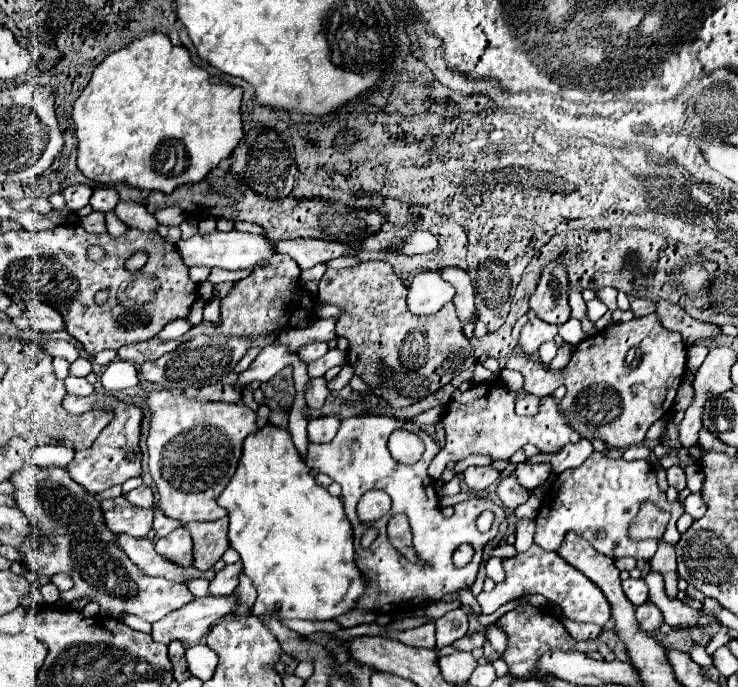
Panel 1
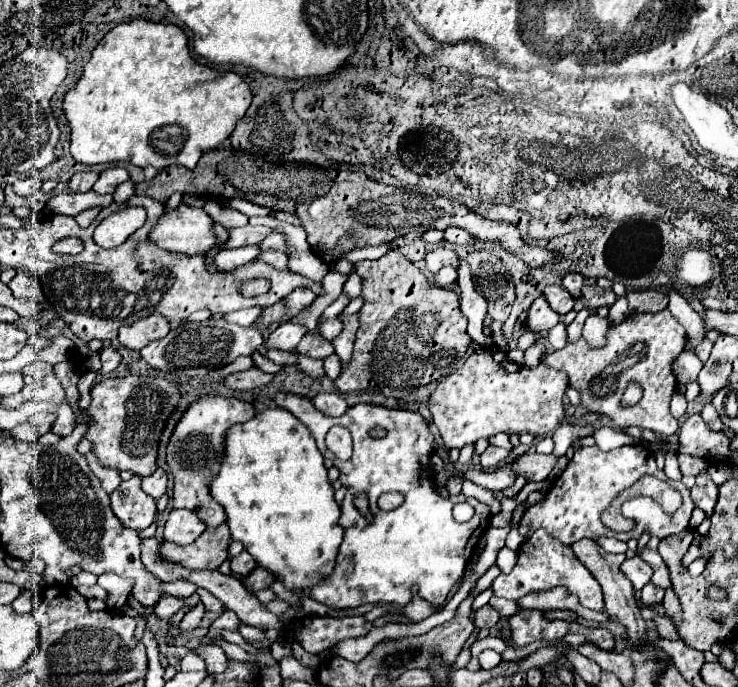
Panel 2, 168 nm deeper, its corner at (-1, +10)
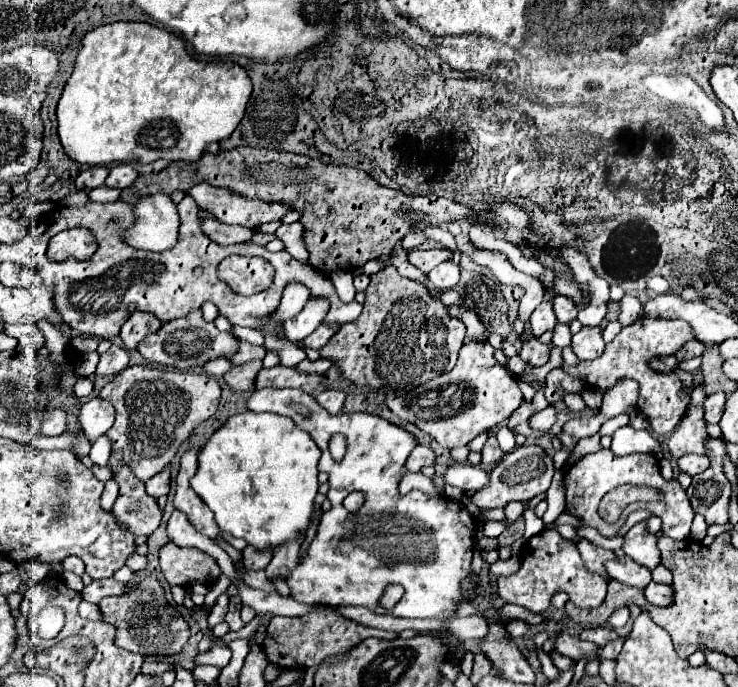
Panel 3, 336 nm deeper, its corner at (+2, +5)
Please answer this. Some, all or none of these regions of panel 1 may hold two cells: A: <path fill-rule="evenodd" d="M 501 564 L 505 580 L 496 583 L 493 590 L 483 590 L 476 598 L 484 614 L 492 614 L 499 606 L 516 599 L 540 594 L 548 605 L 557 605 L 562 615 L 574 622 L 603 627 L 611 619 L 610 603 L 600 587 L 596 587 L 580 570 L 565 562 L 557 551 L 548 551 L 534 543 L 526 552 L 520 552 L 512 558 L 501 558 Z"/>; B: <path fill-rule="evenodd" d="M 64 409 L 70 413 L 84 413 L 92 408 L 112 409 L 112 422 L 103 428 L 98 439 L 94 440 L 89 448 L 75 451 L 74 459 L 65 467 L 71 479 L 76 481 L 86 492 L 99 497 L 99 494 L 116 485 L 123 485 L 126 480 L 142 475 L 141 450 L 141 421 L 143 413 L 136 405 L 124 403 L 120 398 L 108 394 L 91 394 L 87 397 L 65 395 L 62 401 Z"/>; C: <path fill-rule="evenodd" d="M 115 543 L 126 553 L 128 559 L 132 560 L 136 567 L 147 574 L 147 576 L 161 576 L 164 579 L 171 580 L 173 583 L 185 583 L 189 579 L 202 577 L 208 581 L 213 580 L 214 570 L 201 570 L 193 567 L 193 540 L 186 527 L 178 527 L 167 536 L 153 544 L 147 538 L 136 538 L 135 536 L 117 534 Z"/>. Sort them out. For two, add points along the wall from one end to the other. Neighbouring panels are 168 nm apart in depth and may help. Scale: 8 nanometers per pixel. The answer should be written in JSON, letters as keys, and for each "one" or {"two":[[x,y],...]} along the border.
{"A":"one","B":"one","C":{"two":[[154,544],[155,550],[168,560],[183,567],[192,567]]}}

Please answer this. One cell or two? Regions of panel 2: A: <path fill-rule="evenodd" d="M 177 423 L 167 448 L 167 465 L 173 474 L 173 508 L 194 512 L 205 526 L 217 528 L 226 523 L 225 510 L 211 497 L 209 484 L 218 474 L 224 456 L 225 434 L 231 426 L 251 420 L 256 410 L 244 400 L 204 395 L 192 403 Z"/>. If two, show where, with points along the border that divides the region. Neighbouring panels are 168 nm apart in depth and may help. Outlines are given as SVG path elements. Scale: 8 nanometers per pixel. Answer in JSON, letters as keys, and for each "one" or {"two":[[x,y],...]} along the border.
{"A":"one"}

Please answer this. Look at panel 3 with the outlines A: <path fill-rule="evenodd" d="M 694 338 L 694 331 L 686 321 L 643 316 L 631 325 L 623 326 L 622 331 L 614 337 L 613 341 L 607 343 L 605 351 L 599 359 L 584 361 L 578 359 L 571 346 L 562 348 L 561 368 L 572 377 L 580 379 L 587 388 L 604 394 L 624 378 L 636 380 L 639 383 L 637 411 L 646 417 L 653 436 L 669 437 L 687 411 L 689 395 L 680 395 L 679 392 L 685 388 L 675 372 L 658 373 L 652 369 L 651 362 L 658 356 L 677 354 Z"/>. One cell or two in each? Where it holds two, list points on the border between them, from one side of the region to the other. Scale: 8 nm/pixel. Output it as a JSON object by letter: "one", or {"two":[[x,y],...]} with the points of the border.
{"A":"one"}

